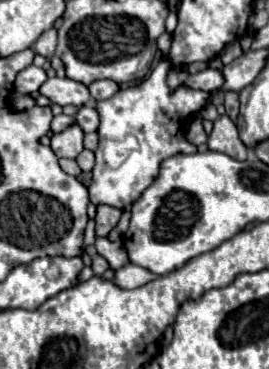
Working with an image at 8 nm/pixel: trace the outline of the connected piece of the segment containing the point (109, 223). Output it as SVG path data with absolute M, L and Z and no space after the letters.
M98 205L96 207L96 235L106 237L118 223L122 211L110 205Z

